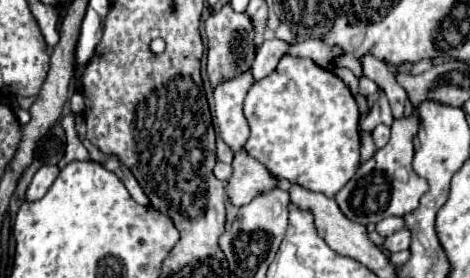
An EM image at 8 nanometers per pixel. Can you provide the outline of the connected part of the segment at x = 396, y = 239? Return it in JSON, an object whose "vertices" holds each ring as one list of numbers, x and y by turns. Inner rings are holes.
{"vertices":[[403,227,401,231,397,231,385,239,385,247,389,251,403,251,409,245,411,245,411,231,407,227]]}

